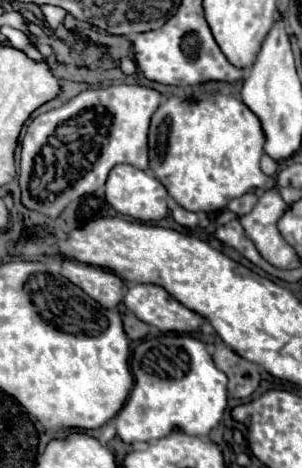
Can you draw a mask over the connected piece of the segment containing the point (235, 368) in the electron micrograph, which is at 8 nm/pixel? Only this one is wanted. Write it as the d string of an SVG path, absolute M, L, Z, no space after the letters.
M221 340L215 342L215 354L213 360L217 368L221 368L229 378L229 394L235 398L247 398L251 396L259 386L259 368L257 364L241 358L235 354L229 346L225 346Z

